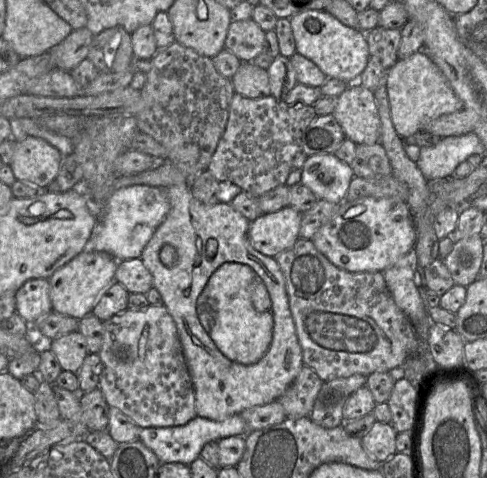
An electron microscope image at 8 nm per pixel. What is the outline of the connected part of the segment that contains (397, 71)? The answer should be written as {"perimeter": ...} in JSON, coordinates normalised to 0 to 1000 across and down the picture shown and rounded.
{"perimeter":[[[856,107],[830,123],[817,123],[795,149],[793,186],[803,251],[823,289],[871,272],[879,257],[910,238],[953,226],[951,213],[936,201],[906,146],[871,107]]]}

